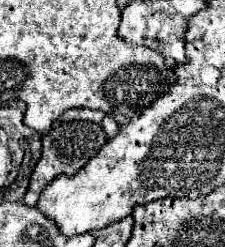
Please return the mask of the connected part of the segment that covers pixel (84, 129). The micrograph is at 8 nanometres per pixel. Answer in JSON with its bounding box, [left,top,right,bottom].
[24,122,106,206]

